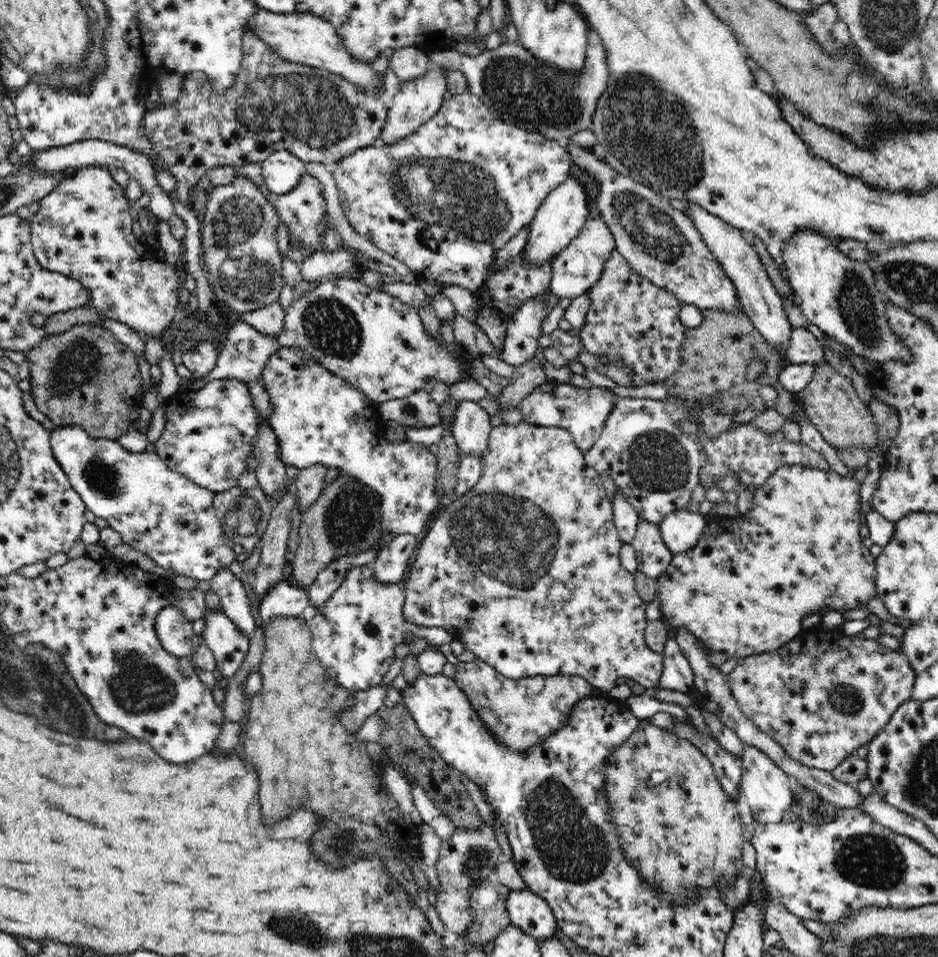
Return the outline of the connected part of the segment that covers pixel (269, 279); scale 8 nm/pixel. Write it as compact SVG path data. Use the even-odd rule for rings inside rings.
M236 175L230 184L215 186L209 194L204 222L201 224L202 262L207 282L218 303L226 304L239 314L264 308L278 301L284 288L282 256L277 246L279 214L252 180Z

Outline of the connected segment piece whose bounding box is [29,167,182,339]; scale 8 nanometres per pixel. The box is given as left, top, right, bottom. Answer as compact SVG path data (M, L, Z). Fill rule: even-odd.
M84 167L73 170L72 174L68 174L55 185L50 191L50 194L42 197L42 201L39 202L40 209L32 215L29 220L33 252L35 253L37 261L45 268L45 270L68 275L69 278L77 279L78 282L88 289L90 291L90 302L88 302L88 307L96 309L100 315L104 315L107 318L112 318L112 320L128 325L139 334L142 334L143 337L160 339L163 336L162 334L169 328L174 315L178 314L178 292L180 292L180 289L182 288L182 282L180 280L179 271L166 265L165 262L160 261L155 250L149 247L146 242L138 240L132 233L134 220L130 216L129 210L131 206L128 203L128 199L125 197L124 192L125 189L120 187L118 182L114 181L114 178L110 175L110 171L104 167Z

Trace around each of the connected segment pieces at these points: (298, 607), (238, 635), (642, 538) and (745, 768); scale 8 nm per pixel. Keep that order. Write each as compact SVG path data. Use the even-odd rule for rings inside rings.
M290 581L278 582L260 602L259 624L269 623L275 615L301 616L306 606L310 606L307 588L295 586Z
M223 610L207 611L202 642L214 653L216 668L223 676L233 676L244 662L250 638Z
M640 519L631 542L636 549L638 570L648 578L657 579L665 572L673 557L673 551L665 545L657 523Z
M743 746L740 756L742 774L740 792L746 796L754 821L760 823L782 823L782 816L788 807L794 804L794 795L788 783L788 774L756 746Z

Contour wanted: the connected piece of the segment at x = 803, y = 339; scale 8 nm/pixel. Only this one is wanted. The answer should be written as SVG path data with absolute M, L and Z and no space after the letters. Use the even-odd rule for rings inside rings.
M802 327L792 329L786 356L791 364L810 363L810 365L822 362L826 358L821 343L807 328Z

